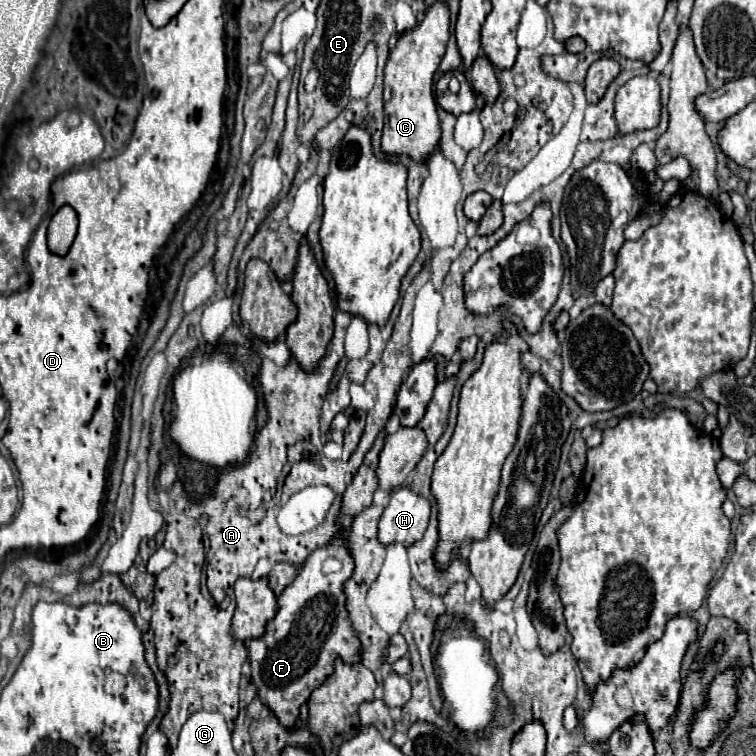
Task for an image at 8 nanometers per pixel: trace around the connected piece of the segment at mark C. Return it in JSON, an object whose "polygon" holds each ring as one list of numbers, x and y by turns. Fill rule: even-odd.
{"polygon":[[434,3,426,11,424,19,416,25,416,29,398,37,396,47,390,51,390,57,388,57,388,63,384,69,384,130,380,145,386,155,408,155,412,161,424,163,436,151,436,147,440,143,440,123,438,123,436,103,434,103,434,95,432,95,432,79,434,79,434,73,436,73,444,53,446,53,446,43,450,39,448,27,450,27,448,7,442,3]]}

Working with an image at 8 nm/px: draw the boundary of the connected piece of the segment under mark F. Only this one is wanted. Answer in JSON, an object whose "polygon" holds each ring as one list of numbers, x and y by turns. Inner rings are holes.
{"polygon":[[338,535,328,547,310,555,292,585,288,585,278,597,280,609,266,625,264,637,248,643,252,681,258,685,258,697,276,713,284,727,292,727,296,723,300,705,304,705,310,693,334,671,336,657,344,659,346,663,360,661,360,641,348,623,348,613,344,607,342,583,348,579,348,575,352,575,352,557,344,545,346,539],[328,559,336,559,340,567,330,571,330,567,326,567]]}

